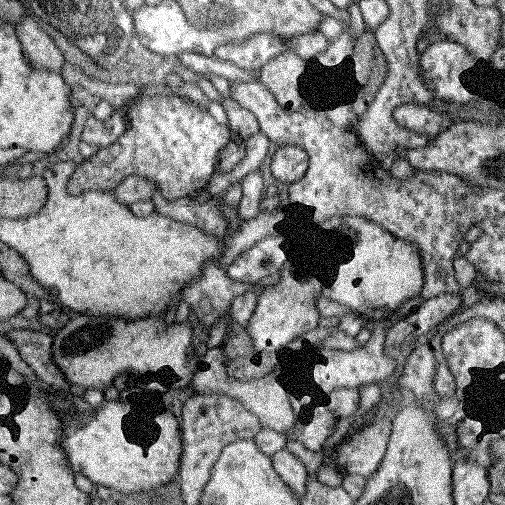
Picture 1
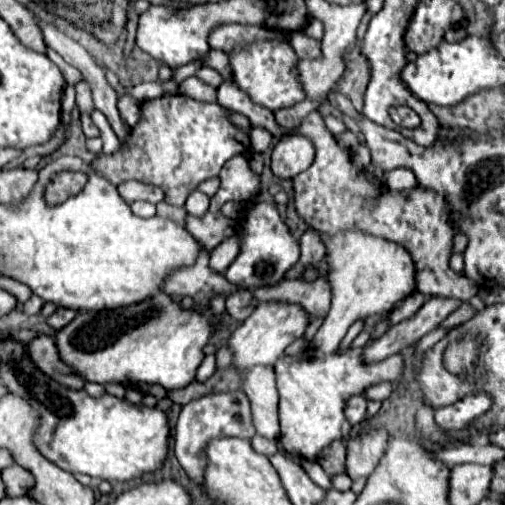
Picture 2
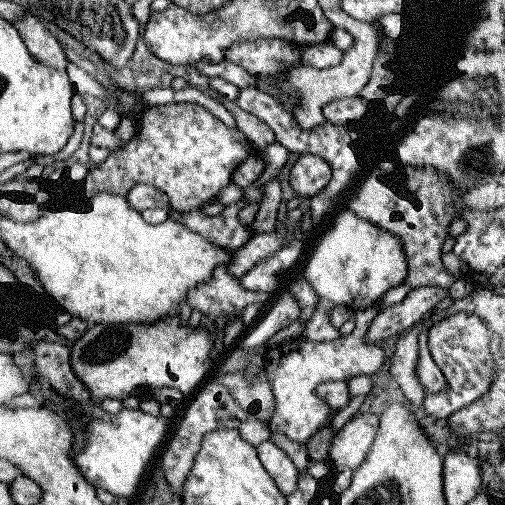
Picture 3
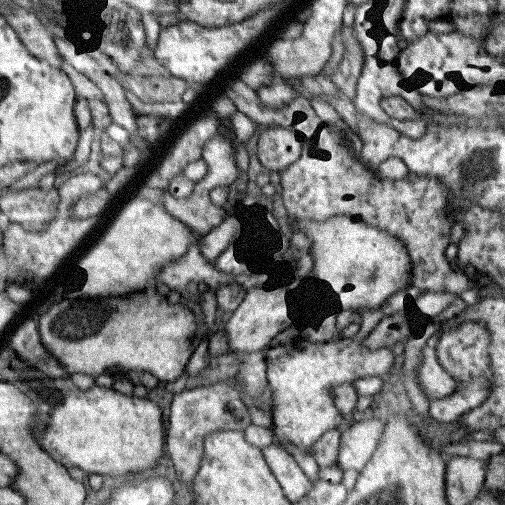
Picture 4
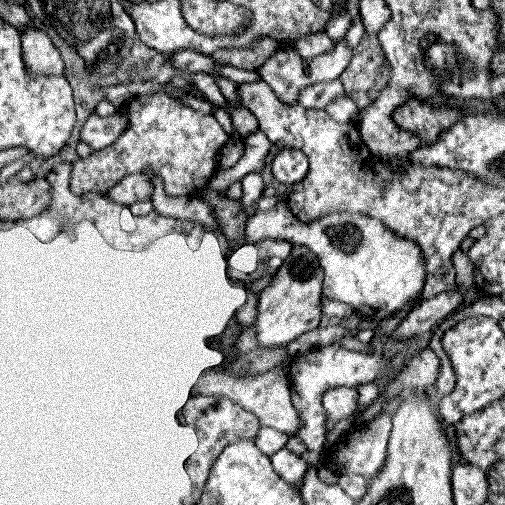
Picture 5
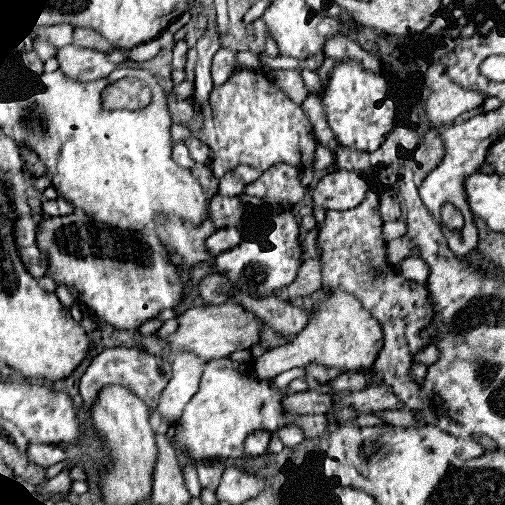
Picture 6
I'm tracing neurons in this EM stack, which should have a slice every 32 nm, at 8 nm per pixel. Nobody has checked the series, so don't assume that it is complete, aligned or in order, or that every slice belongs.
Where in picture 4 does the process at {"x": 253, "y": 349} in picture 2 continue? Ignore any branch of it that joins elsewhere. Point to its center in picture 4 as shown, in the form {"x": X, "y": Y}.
{"x": 265, "y": 314}

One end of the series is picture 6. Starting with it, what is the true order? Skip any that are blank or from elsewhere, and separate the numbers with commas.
6, 2, 4, 3, 1, 5

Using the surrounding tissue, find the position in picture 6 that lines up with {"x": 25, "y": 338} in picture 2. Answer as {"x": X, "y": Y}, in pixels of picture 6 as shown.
{"x": 14, "y": 205}

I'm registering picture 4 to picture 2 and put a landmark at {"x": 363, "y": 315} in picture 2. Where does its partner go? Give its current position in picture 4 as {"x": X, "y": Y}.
{"x": 353, "y": 306}

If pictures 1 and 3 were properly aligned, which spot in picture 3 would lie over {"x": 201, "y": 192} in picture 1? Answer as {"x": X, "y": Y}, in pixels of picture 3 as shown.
{"x": 215, "y": 201}

